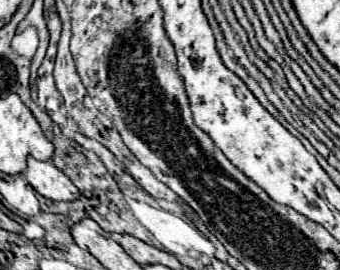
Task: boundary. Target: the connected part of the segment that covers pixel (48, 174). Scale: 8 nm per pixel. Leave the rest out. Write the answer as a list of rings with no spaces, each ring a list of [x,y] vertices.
[[[28,157],[24,177],[38,195],[50,201],[76,201],[80,197],[76,185],[60,169],[56,169],[52,161],[36,161]]]

